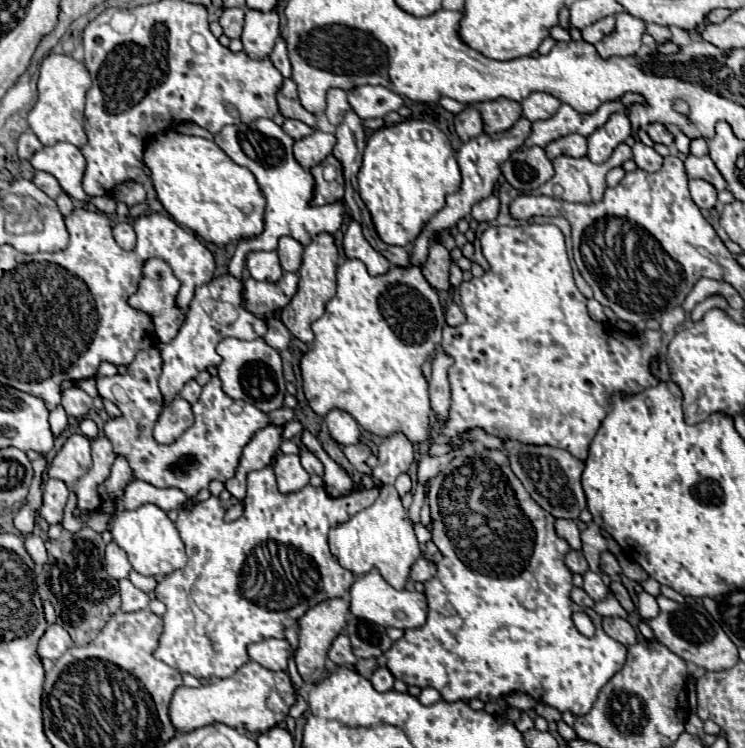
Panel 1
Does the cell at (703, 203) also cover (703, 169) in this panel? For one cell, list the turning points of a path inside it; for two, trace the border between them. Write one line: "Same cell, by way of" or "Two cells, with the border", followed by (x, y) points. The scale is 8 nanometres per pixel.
Two cells, with the border (689, 179), (698, 178), (709, 181), (719, 191)

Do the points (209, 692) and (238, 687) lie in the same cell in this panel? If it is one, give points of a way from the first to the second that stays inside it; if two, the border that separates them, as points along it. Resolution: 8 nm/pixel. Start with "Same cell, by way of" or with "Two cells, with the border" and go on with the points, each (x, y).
Same cell, by way of (224, 690)

